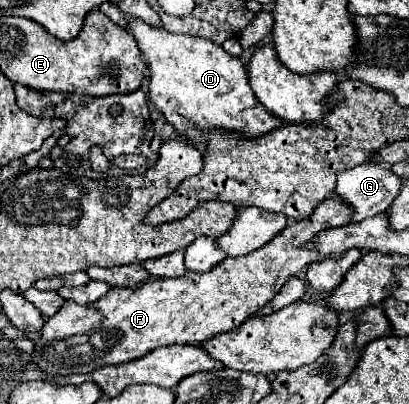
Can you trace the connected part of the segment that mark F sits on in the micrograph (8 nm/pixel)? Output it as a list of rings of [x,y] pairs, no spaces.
[[[332,194],[314,208],[310,218],[286,226],[274,240],[270,240],[270,244],[258,248],[258,252],[250,252],[250,256],[224,258],[222,264],[218,264],[218,268],[212,268],[210,272],[186,272],[180,278],[166,278],[166,280],[150,278],[138,284],[138,288],[110,288],[106,296],[102,296],[90,306],[80,306],[74,304],[72,300],[66,300],[64,306],[46,320],[42,336],[36,342],[34,362],[48,374],[84,374],[102,366],[136,360],[158,346],[204,342],[220,332],[234,330],[248,316],[256,314],[266,302],[270,302],[290,276],[294,276],[304,266],[318,260],[318,256],[314,256],[314,252],[306,248],[306,244],[314,240],[318,232],[338,228],[348,222],[350,222],[350,206],[342,204],[342,200],[338,200],[338,196]]]

